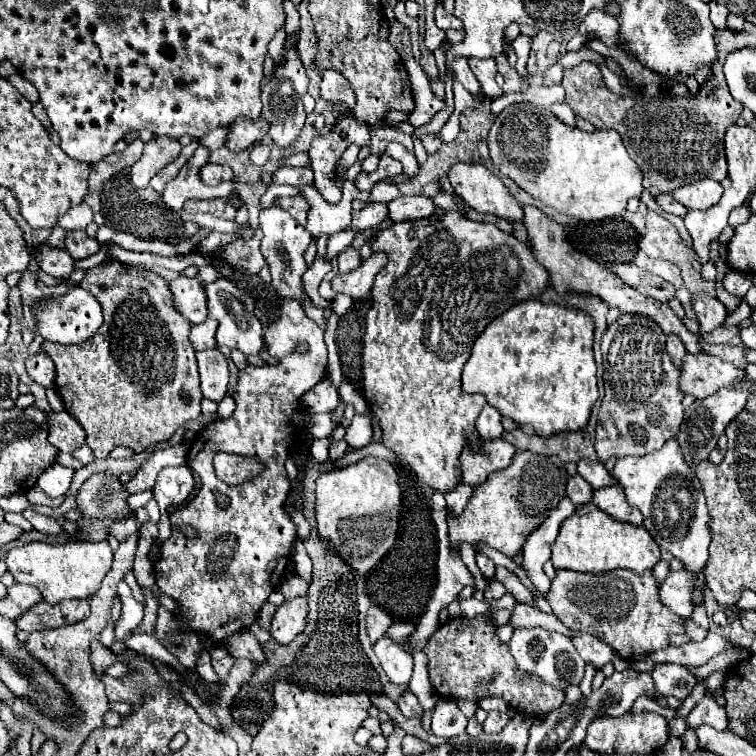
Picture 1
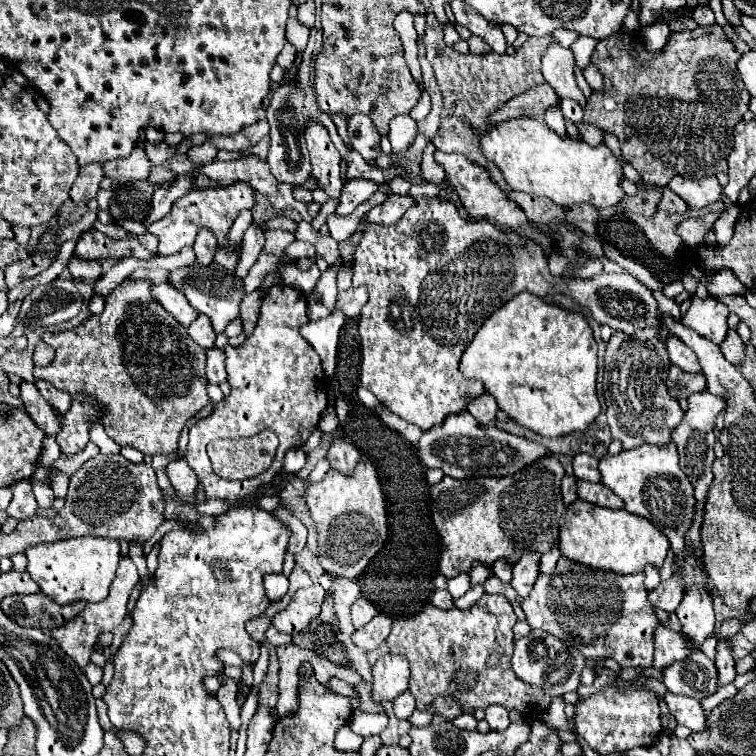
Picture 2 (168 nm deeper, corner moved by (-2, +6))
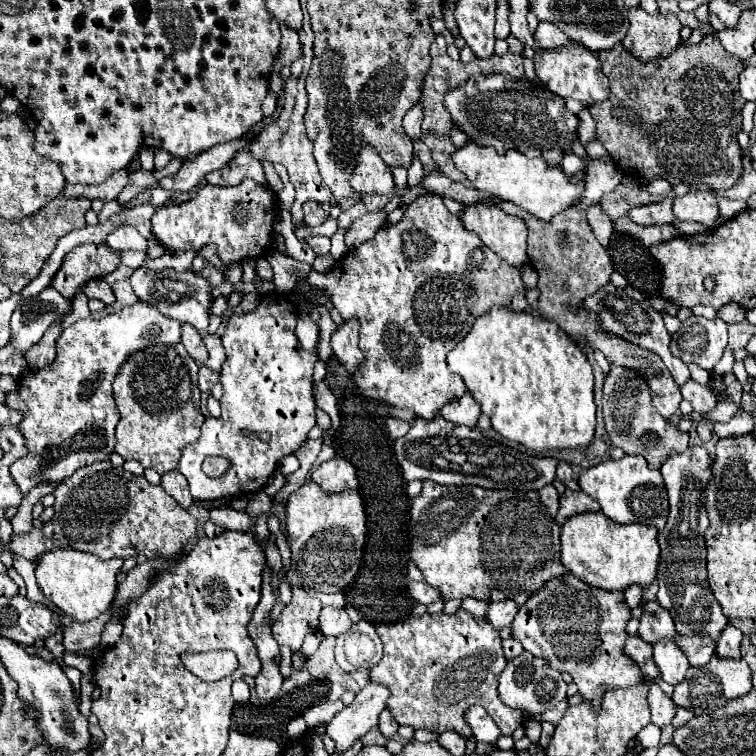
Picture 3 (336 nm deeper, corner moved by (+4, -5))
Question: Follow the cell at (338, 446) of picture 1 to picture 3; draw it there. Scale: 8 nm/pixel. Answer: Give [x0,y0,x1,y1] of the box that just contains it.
[312,458,358,492]

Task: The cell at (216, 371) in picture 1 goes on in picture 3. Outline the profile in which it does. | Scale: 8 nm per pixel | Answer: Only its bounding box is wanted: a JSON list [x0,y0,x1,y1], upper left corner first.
[198,366,220,392]

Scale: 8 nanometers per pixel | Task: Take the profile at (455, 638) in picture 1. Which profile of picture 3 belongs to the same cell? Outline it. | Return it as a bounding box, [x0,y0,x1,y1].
[370,610,528,738]

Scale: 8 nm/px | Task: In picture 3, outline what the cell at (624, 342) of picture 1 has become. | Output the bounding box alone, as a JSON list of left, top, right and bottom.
[602,364,688,470]

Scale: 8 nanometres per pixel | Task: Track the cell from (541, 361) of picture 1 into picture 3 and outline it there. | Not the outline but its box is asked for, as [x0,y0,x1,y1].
[448,308,596,452]

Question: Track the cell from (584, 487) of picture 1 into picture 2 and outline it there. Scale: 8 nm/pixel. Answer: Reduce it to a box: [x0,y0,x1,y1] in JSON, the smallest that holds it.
[560,477,576,507]

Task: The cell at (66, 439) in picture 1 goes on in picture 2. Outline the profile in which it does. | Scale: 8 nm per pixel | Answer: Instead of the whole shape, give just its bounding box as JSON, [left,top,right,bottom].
[20,381,58,435]

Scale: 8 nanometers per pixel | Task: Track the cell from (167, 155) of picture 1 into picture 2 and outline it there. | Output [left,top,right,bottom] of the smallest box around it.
[102,147,152,183]

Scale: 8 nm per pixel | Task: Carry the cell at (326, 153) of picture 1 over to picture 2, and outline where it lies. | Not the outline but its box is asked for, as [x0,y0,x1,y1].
[348,113,380,165]

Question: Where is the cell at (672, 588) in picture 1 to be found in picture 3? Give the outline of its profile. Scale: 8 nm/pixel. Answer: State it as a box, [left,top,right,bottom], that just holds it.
[640,602,676,644]

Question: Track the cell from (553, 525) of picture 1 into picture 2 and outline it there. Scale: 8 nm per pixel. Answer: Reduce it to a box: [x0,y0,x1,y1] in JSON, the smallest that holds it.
[510,553,540,599]

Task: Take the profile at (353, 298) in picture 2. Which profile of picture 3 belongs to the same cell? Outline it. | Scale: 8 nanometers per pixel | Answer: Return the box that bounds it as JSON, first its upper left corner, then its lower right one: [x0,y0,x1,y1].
[332,318,364,374]

